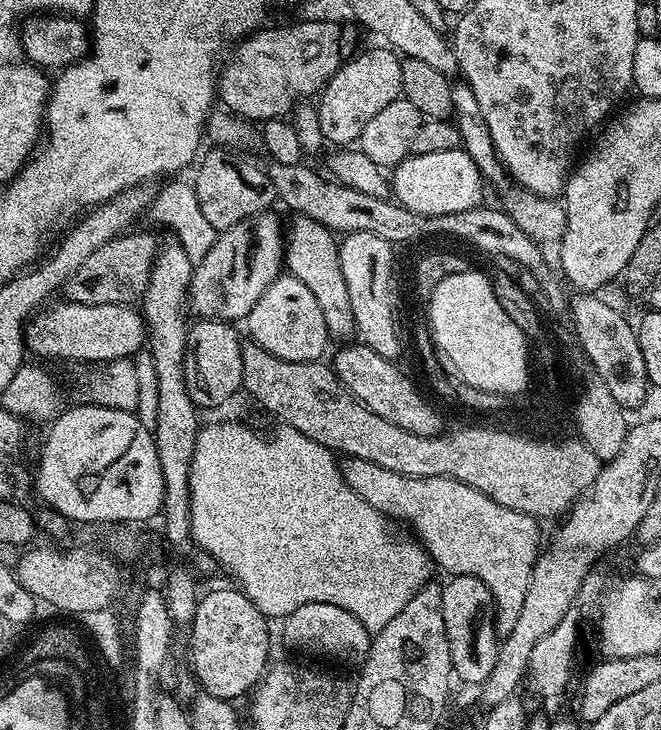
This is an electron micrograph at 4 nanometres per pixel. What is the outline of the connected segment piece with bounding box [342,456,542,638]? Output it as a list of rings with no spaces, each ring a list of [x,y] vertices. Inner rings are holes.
[[[354,456],[343,461],[342,471],[344,481],[354,490],[354,494],[358,494],[358,498],[374,506],[374,510],[378,510],[385,518],[391,518],[393,521],[405,520],[416,531],[415,539],[439,571],[441,568],[442,571],[448,572],[449,577],[473,576],[486,582],[496,607],[497,637],[508,636],[510,630],[514,630],[514,625],[522,615],[522,605],[526,603],[526,590],[530,586],[536,558],[542,551],[540,528],[536,525],[539,524],[537,517],[510,510],[494,502],[494,498],[474,490],[474,486],[466,486],[448,476],[407,476]]]

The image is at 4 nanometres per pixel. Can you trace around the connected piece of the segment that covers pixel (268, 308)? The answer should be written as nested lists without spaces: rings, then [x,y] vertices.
[[[281,274],[254,302],[254,310],[246,317],[246,325],[251,343],[262,346],[270,354],[283,360],[302,362],[303,360],[319,361],[320,336],[322,337],[322,321],[318,310],[318,301],[310,289],[298,282],[298,278]]]

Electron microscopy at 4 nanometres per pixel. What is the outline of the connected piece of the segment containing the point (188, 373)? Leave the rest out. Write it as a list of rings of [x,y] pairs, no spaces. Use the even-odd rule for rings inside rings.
[[[197,319],[188,329],[188,347],[184,349],[184,377],[190,398],[197,409],[216,408],[241,391],[242,339],[227,320]]]

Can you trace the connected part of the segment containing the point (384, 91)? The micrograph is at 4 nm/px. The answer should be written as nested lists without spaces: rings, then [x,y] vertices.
[[[391,47],[368,48],[356,57],[345,59],[318,96],[318,122],[325,141],[332,146],[352,146],[362,130],[390,102],[402,96],[401,57]]]

